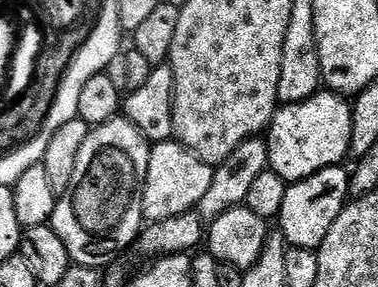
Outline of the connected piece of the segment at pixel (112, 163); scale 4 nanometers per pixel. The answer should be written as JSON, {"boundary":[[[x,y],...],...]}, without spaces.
{"boundary":[[[118,115],[112,121],[90,128],[87,143],[83,143],[79,159],[75,159],[75,175],[71,175],[65,194],[57,198],[51,222],[55,235],[63,239],[63,247],[67,247],[72,264],[104,270],[104,265],[111,264],[113,257],[119,256],[132,241],[134,244],[140,238],[145,216],[141,206],[141,189],[145,185],[150,148],[150,142],[124,116]]]}

